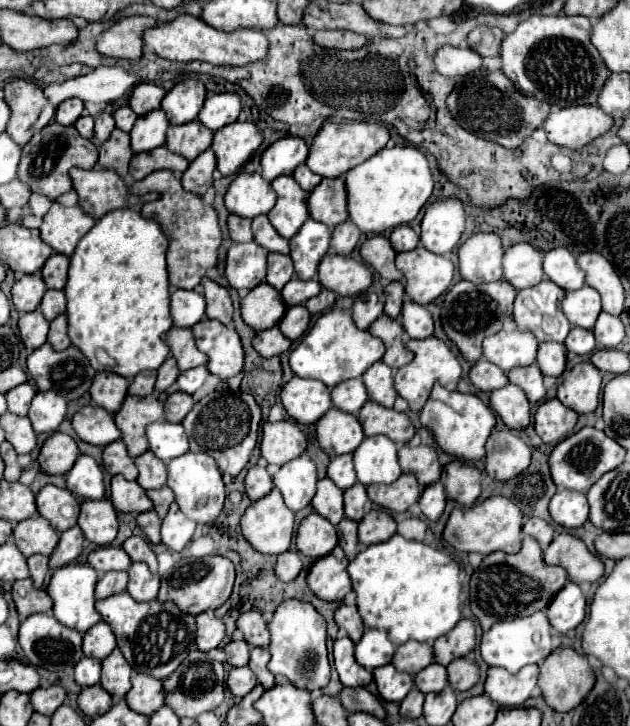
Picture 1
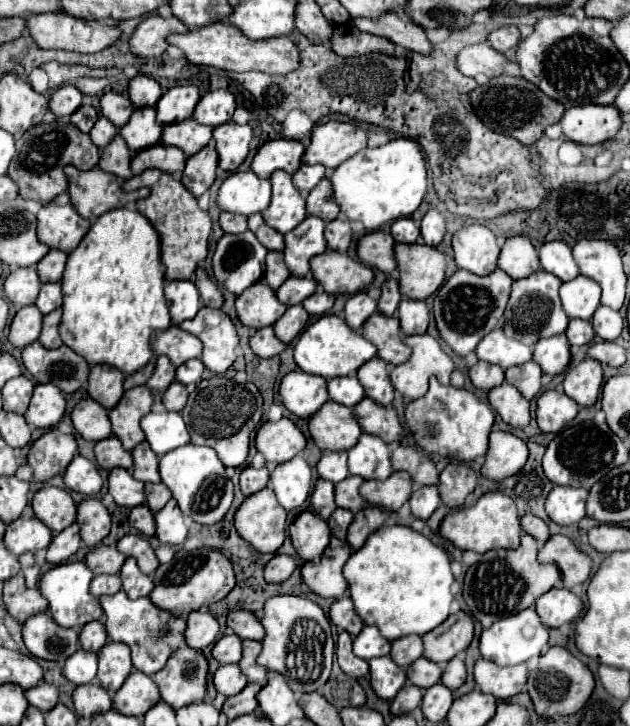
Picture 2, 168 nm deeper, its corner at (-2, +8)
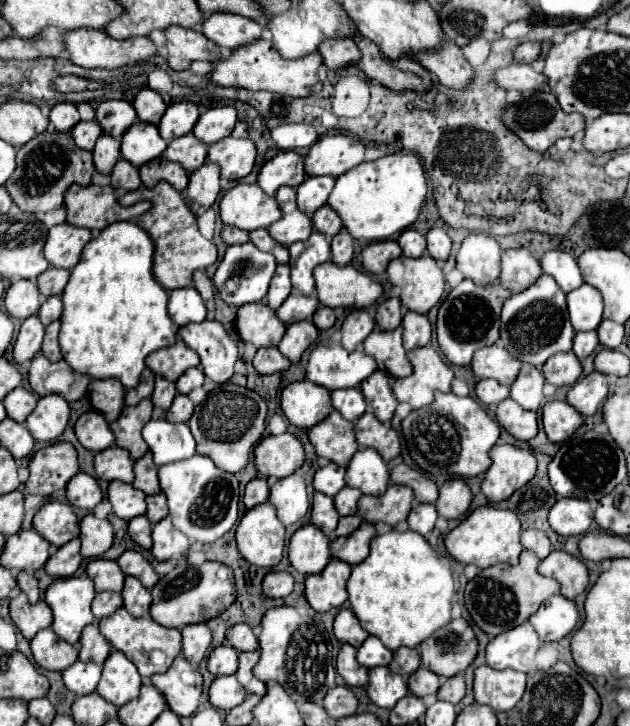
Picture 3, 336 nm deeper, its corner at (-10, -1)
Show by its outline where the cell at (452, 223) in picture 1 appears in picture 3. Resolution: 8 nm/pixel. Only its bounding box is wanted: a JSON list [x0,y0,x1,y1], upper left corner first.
[426,228,452,262]

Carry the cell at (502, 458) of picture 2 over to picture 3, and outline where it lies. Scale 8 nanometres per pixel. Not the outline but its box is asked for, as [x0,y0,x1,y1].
[482,444,536,500]

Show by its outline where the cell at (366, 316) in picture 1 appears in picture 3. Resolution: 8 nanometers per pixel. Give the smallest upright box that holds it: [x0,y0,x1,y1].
[342,310,376,348]

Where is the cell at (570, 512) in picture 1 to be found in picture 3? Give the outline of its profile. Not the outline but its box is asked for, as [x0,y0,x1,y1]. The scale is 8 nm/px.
[548,498,594,536]

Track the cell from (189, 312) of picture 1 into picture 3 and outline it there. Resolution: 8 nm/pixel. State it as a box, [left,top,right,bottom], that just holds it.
[168,286,206,328]

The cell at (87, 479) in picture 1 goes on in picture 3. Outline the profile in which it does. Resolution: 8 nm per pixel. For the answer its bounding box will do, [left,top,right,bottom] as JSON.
[66,472,102,510]

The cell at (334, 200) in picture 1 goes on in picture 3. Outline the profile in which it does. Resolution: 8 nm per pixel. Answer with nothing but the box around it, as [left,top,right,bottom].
[312,204,344,238]

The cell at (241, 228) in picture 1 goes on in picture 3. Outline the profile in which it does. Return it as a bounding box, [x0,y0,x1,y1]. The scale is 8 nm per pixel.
[222,226,248,244]

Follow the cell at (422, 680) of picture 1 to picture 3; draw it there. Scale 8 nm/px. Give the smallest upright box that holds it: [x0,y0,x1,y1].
[408,666,442,698]

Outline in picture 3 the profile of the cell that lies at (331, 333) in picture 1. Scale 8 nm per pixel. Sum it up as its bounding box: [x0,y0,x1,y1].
[306,340,376,390]

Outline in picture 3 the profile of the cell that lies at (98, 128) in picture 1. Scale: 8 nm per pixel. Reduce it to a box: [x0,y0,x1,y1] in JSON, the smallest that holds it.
[92,134,120,174]

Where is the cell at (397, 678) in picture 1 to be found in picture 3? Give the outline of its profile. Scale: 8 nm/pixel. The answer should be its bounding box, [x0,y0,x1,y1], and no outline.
[368,668,408,708]

